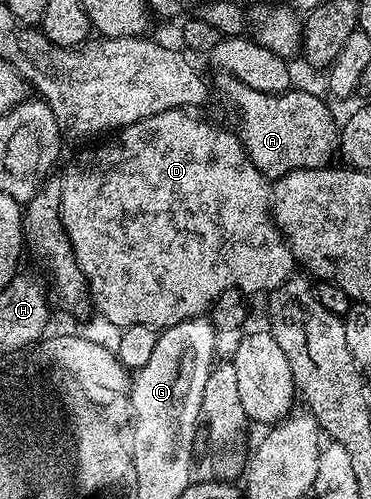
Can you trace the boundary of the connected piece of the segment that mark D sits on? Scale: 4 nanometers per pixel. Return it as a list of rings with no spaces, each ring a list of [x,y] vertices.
[[[171,109],[158,115],[150,115],[138,123],[130,123],[115,135],[99,143],[89,144],[92,145],[89,149],[82,150],[76,161],[65,167],[64,178],[59,178],[58,181],[60,218],[64,223],[68,242],[72,244],[78,267],[84,276],[91,304],[96,304],[95,312],[99,316],[110,319],[110,323],[114,323],[120,330],[135,325],[145,325],[157,331],[168,329],[171,325],[182,323],[184,320],[207,314],[212,302],[227,289],[238,289],[245,295],[267,294],[293,276],[295,269],[292,268],[297,268],[298,265],[287,241],[272,219],[269,182],[246,155],[239,136],[235,132],[227,133],[226,130],[219,129],[208,121],[199,121],[190,114],[191,112],[182,109]]]

